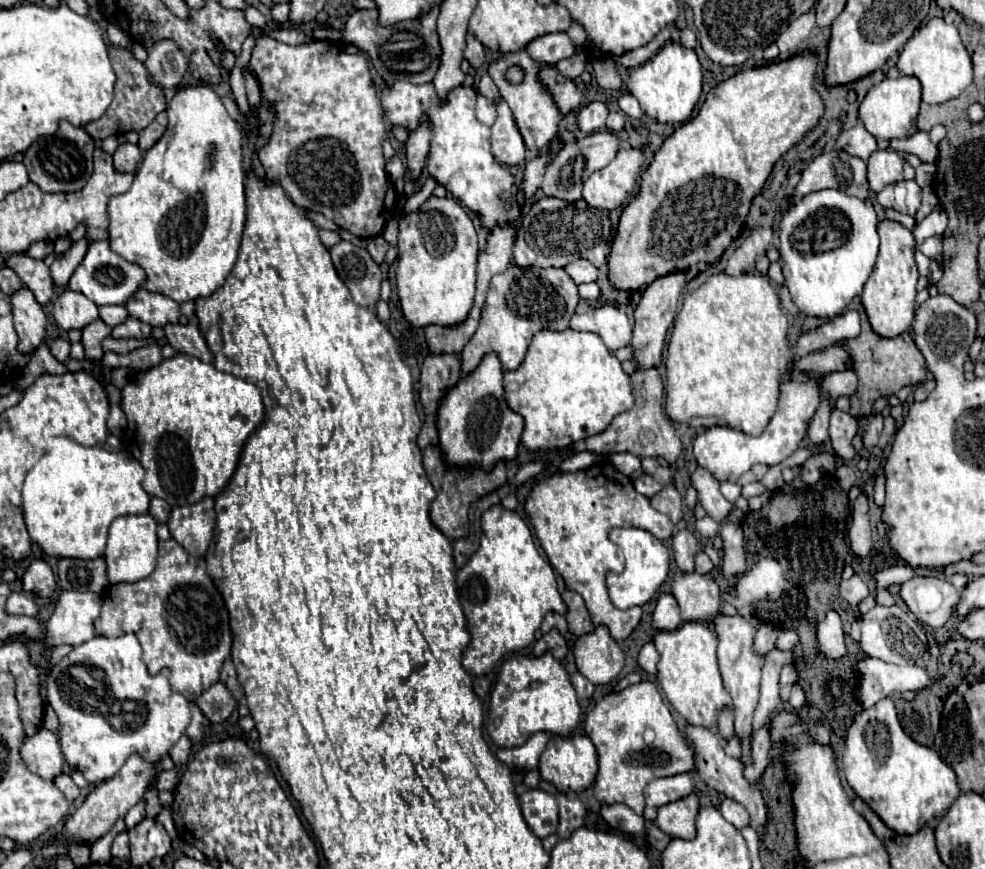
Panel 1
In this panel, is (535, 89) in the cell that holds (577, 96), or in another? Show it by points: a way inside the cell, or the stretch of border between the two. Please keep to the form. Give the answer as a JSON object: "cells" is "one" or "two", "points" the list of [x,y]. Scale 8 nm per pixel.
{"cells":"two","points":[[555,69],[545,68],[540,71],[540,79],[552,92],[555,104],[564,115]]}

